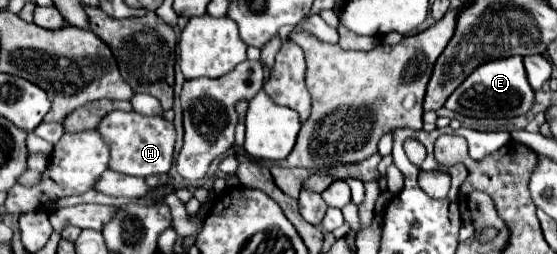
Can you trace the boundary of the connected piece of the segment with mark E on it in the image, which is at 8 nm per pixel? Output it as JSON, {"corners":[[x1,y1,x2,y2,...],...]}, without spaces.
{"corners":[[519,55,493,59,479,65,447,99,445,107,469,117,517,117,533,107,533,89,529,87,523,59]]}

